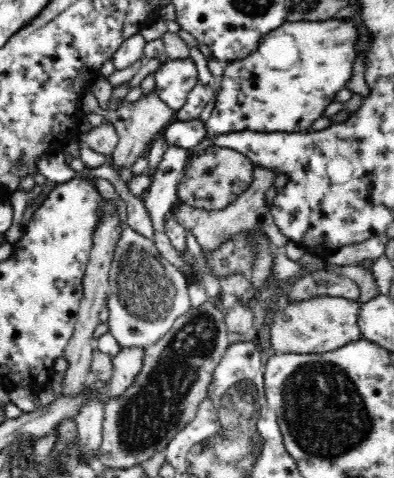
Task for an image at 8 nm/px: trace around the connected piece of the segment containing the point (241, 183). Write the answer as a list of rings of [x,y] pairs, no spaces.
[[[210,146],[196,156],[189,156],[183,178],[176,184],[178,200],[184,204],[206,210],[222,210],[232,204],[252,183],[254,165],[246,155],[232,148]]]

